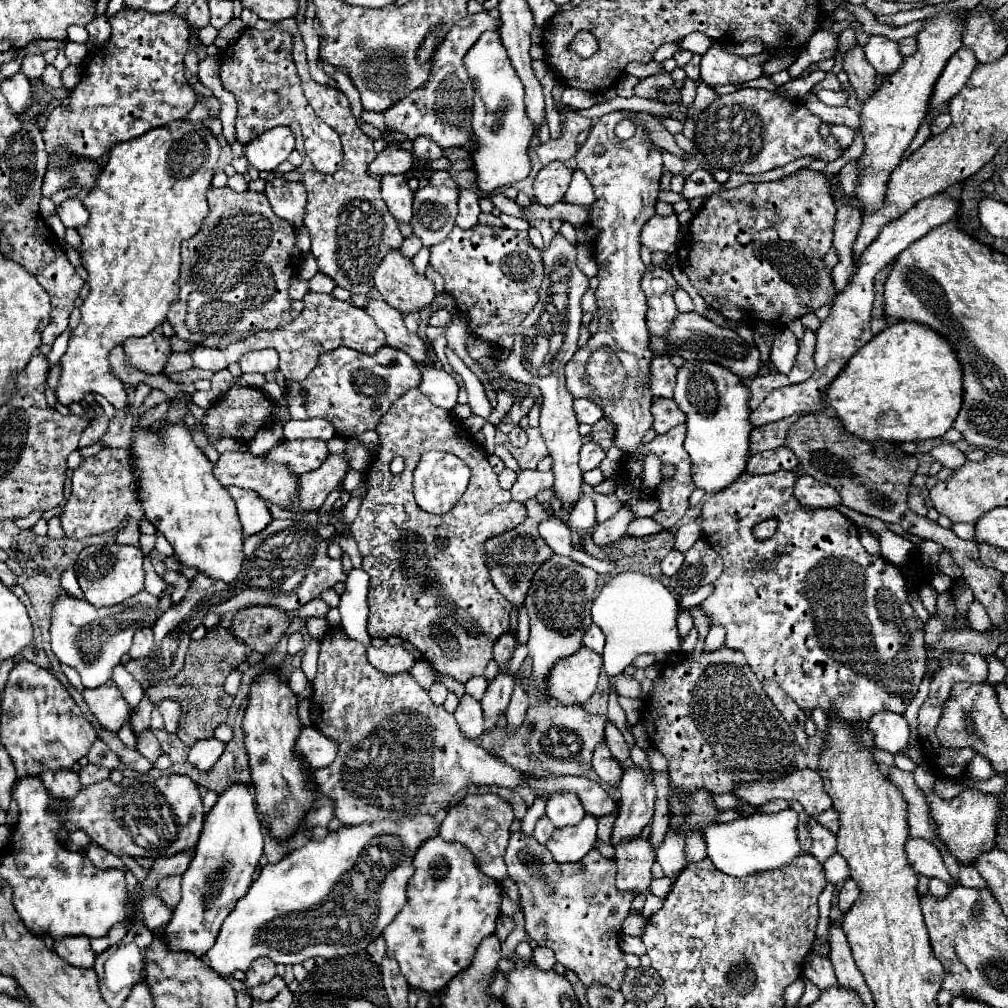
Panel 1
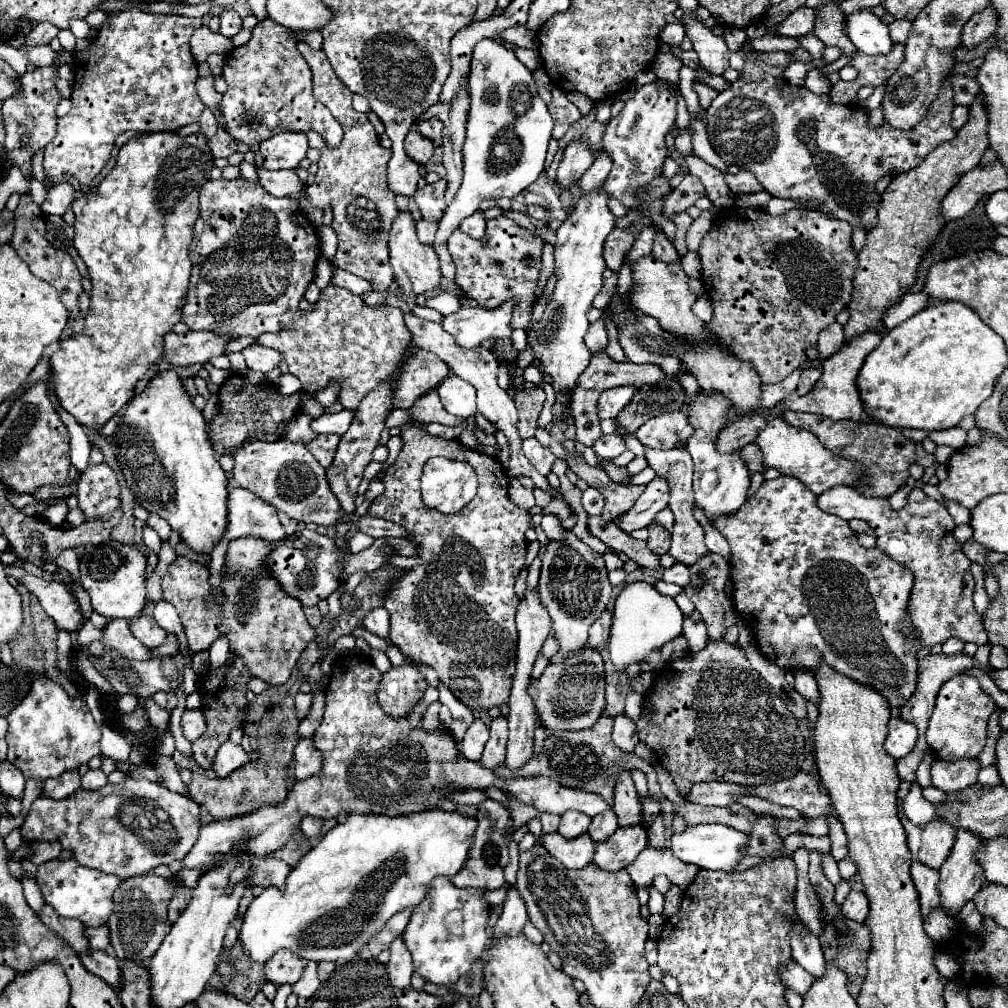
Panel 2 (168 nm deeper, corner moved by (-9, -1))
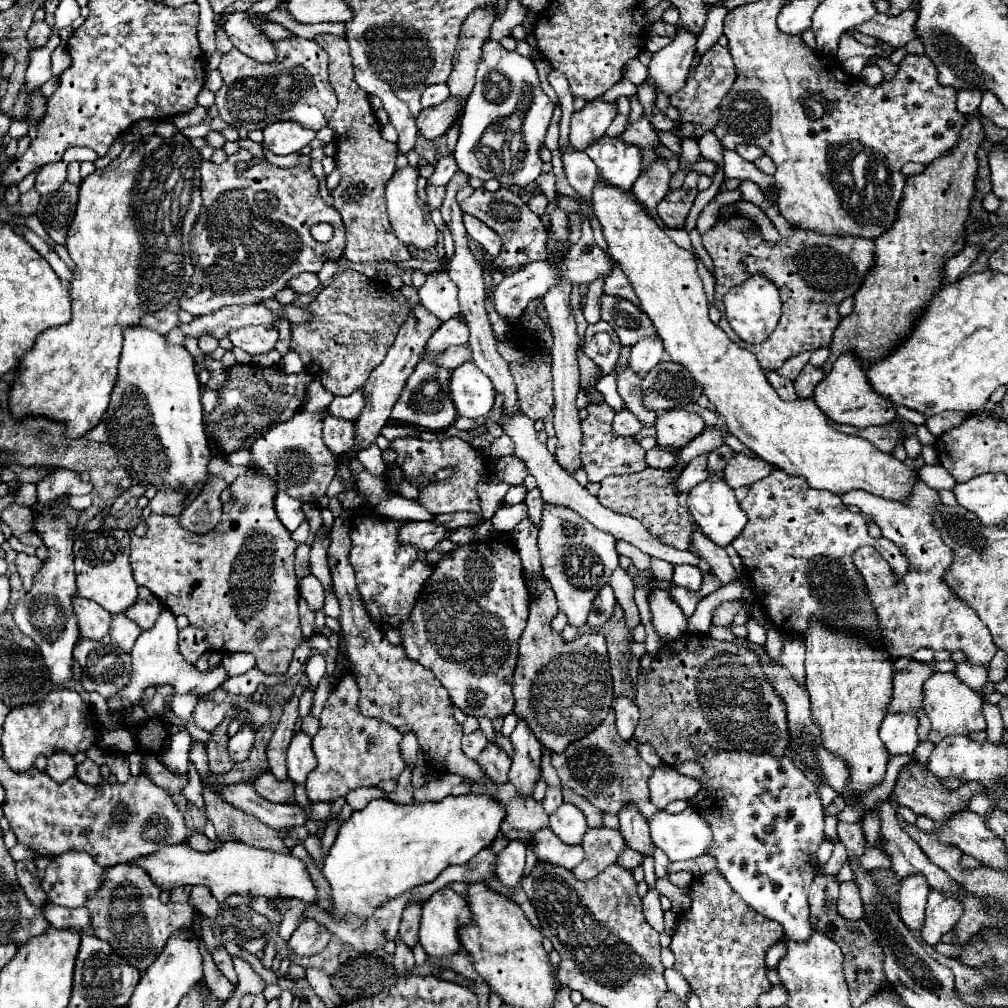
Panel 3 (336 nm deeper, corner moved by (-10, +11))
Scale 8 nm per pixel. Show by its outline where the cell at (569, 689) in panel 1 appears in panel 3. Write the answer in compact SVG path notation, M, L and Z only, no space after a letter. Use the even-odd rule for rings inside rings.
M546 581L536 583L536 601L530 605L530 617L520 637L520 655L514 671L514 711L530 725L538 741L554 753L564 751L570 741L596 729L598 723L606 719L614 699L604 635L588 631L564 643L560 633L550 627L558 611L550 585Z

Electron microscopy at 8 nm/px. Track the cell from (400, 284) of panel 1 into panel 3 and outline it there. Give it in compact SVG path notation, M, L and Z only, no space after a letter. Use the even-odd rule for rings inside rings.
M404 167L404 169L396 171L394 177L388 181L388 185L386 185L388 219L390 219L392 231L398 237L398 241L402 241L408 247L412 245L416 249L430 249L436 245L438 231L430 219L430 211L428 211L426 203L416 195L416 179L418 179L418 169Z

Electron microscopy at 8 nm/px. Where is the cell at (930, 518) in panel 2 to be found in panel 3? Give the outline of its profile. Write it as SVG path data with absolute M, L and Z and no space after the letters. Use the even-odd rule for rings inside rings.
M918 477L914 489L910 491L910 497L906 497L906 503L888 501L872 493L862 493L862 489L854 489L854 493L840 493L838 497L844 505L860 507L860 511L882 529L882 537L894 541L910 561L908 575L902 581L896 581L886 560L873 547L860 547L852 555L872 593L872 603L878 611L890 655L912 655L920 647L930 647L934 651L948 649L950 653L962 649L968 661L976 665L988 665L996 653L990 631L986 629L986 625L982 625L978 613L974 613L974 609L970 609L960 597L956 597L956 593L946 587L944 581L946 571L954 561L954 551L942 541L942 535L938 533L938 529L934 529L932 523L942 505L940 493L930 489Z

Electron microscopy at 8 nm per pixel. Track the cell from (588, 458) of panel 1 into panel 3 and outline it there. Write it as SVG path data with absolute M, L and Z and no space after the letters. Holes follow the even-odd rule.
M622 409L616 413L612 423L612 433L616 437L634 437L640 429L642 429L642 423L628 409Z

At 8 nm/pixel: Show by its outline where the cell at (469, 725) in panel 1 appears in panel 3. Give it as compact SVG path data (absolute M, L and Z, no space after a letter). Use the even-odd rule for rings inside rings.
M476 729L474 733L462 737L462 749L464 749L464 753L466 753L470 759L478 759L478 755L480 755L480 751L486 747L486 743L488 743L488 739L486 739L486 735L482 733L482 729Z

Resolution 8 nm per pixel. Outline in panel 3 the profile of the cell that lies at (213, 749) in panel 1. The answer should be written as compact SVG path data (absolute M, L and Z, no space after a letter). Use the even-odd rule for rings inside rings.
M244 725L244 727L242 727L234 737L230 737L230 741L228 741L228 753L230 753L232 761L234 761L234 763L242 763L242 761L248 757L250 749L252 749L252 743L254 743L254 731Z

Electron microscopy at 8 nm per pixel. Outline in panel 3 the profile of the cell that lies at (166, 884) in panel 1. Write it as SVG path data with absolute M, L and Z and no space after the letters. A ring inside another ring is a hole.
M134 863L114 865L106 869L102 889L88 901L86 907L92 915L94 935L108 941L114 953L138 969L146 969L162 951L172 931L186 929L192 919L190 909L182 909L182 905L162 903L158 885L154 885L150 875L144 869L138 869Z

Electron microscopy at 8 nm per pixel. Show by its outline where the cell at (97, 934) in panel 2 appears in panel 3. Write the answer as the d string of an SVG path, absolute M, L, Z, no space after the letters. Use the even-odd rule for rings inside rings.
M48 905L44 909L44 917L56 929L74 929L74 931L90 931L90 911L82 909L68 909L58 905Z

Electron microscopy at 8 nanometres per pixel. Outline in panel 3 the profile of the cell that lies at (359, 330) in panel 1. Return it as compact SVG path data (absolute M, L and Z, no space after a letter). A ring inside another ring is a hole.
M352 269L338 273L334 283L324 287L306 309L312 317L302 325L292 325L290 349L300 355L306 373L320 379L322 387L334 395L350 395L364 385L410 315L410 305L398 289Z

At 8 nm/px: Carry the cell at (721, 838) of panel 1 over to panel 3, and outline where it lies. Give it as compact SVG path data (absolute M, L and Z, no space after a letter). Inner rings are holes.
M686 807L678 815L666 811L656 813L650 821L650 835L656 847L664 849L670 861L688 861L706 855L714 843L710 825L696 807Z

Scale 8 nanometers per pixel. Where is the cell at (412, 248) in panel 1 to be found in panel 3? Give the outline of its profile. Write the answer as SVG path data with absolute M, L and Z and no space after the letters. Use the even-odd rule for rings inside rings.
M428 187L426 193L428 193L428 201L426 201L428 209L430 211L438 209L442 205L442 201L444 201L444 187Z

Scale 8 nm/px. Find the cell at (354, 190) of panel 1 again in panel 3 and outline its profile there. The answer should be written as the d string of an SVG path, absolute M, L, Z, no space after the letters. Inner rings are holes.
M324 33L316 35L314 41L328 53L328 79L338 97L338 109L334 111L328 127L336 135L334 163L342 175L338 187L332 191L332 197L334 207L342 215L342 223L346 227L344 257L352 263L410 259L412 255L408 247L400 243L390 229L384 201L384 187L386 181L390 181L394 175L398 145L382 139L378 119L368 101L368 93L354 81L350 51L344 37Z

